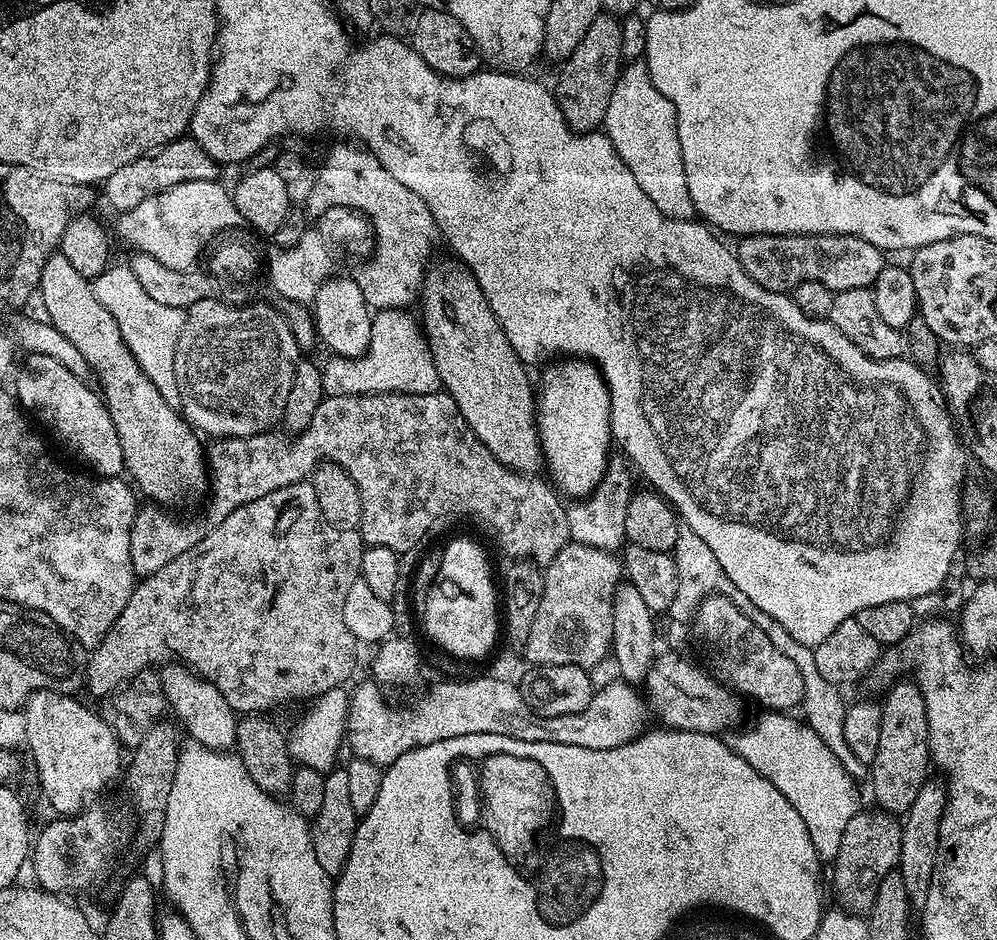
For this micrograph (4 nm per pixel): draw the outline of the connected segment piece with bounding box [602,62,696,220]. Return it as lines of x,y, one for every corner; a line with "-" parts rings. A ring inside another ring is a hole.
628,62
621,67
620,77
614,86
614,94
610,94
610,106
606,106
606,118
602,125
604,135
610,138
618,158
630,166
630,174
642,186
642,191
670,218
691,220
696,216
696,207
690,198
690,190
686,186
686,170
682,166
682,146
678,142
678,122
674,106
650,82
648,66
643,62

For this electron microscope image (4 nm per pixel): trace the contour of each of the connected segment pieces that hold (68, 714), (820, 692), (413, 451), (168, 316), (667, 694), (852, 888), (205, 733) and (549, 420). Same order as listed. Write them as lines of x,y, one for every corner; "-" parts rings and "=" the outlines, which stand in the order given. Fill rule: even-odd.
42,690
29,698
22,711
26,718
26,748
32,751
32,760
36,763
36,776
40,779
40,788
48,799
57,817
77,816
93,803
95,796
100,796
112,783
119,781
126,756
122,751
120,739
112,727
100,717
95,707
87,708
76,701
75,695
67,692
=
747,596
744,600
740,600
740,603
738,604
742,604
742,607
739,609
755,622
767,637
771,638
774,646
778,647
778,649
782,651
782,654
790,658
790,660
794,662
794,666
797,666
799,673
802,676
802,684
804,688
803,702
800,710
805,723
808,723
811,729
818,734
818,738
826,743
830,752
838,758
838,762
842,762
843,768
847,770
854,780
860,780
862,777
865,779
868,774
868,766
860,762
858,758
854,757
849,746
846,745
846,738
843,737
843,719
845,717
847,703
845,701
842,702
842,696
839,693
841,691
835,685
826,682
825,678
820,675
818,664
814,659
815,649
808,648
805,644
799,643
796,638
791,637
778,622
775,622
774,618
770,618
764,611
758,610
=
443,390
435,392
434,394
372,392
364,396
329,396
320,403
318,410
314,410
314,418
310,418
310,426
306,426
306,430
302,430
299,434
293,436
288,434
276,435
277,433
275,431
271,431
263,432
262,434
254,434
246,438
225,436
223,438
213,439
211,443
207,445
206,459
210,473
210,491
207,493
206,501
208,500
207,523
209,525
222,522
222,518
226,518
234,510
238,510
238,506
246,506
246,502
254,502
254,498
262,498
262,494
270,494
270,490
282,490
282,486
305,483
305,481
311,477
312,471
315,470
318,458
323,458
325,461
347,468
350,478
354,478
354,482
362,494
362,522
360,523
358,531
365,545
373,544
374,546
386,546
390,550
403,553
411,548
422,545
421,543
427,536
432,536
435,532
444,532
447,528
454,527
456,520
464,520
467,516
469,516
478,527
485,528
485,530
496,539
497,546
508,555
508,558
527,558
541,566
546,566
564,549
564,545
569,543
570,539
567,522
568,508
566,504
563,504
565,501
558,495
557,489
553,487
551,483
545,482
545,484
543,484
542,481
536,480
540,478
533,478
531,475
515,472
514,469
507,468
502,462
498,462
498,458
494,458
494,454
490,454
490,450
486,450
486,446
482,446
478,434
474,434
474,430
470,430
466,418
462,418
462,414
454,402
454,398
450,398
448,393
=
110,266
101,276
91,281
94,294
102,306
114,316
114,322
118,324
118,330
122,332
122,338
134,354
138,366
150,378
150,382
158,388
158,394
166,398
166,402
173,406
179,405
180,387
178,386
178,374
174,370
174,354
178,350
178,338
182,334
185,309
165,306
163,302
157,302
150,298
146,290
142,290
142,282
134,278
131,267
116,268
=
661,651
653,660
646,677
648,700
660,719
657,721
665,728
702,734
727,733
741,723
741,697
731,688
713,679
703,667
700,668
695,668
690,661
683,660
672,652
=
861,810
850,818
846,831
842,833
842,846
838,846
832,868
832,888
836,891
839,907
847,912
853,912
855,916
867,917
875,902
875,894
878,892
879,883
882,878
897,871
900,863
900,851
902,850
902,830
901,821
891,812
881,812
879,810
=
168,662
159,669
162,690
168,699
168,708
176,711
183,731
188,732
193,741
216,752
226,752
236,747
237,713
222,698
222,694
209,680
201,680
190,668
179,662
=
568,358
563,362
552,362
545,368
548,369
544,372
544,381
541,384
539,381
536,397
536,428
540,431
540,449
544,452
546,472
552,475
551,483
565,497
587,497
601,482
610,453
614,448
608,384
600,375
600,369
583,358

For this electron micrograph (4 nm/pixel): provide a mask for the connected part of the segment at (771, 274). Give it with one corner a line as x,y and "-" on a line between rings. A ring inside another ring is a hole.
754,234
739,237
737,244
740,245
735,245
734,251
742,270
746,270
758,286
771,292
788,294
802,282
822,282
833,294
871,288
886,266
886,254
878,246
846,234

